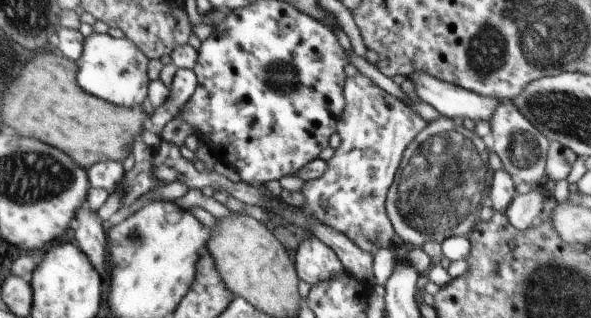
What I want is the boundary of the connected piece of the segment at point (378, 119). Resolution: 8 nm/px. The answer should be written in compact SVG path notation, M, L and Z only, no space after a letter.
M357 72L355 77L345 79L343 93L345 109L337 123L337 135L341 144L335 149L333 157L326 161L327 169L319 179L307 180L301 193L305 197L305 205L302 209L307 215L315 215L321 223L341 231L347 235L357 247L371 253L373 256L383 248L391 248L399 240L396 235L391 219L387 215L386 201L391 185L395 181L395 173L401 165L404 149L412 139L428 123L419 117L411 107L407 107L395 96L387 93L377 86L369 77Z

